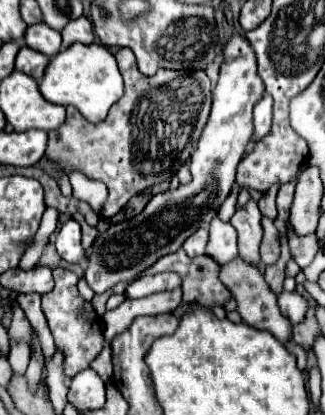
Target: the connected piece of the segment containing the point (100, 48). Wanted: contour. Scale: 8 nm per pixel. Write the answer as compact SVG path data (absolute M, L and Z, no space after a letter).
M73 43L71 47L59 51L55 57L51 57L39 89L41 89L41 95L49 103L65 105L65 107L73 105L81 111L81 115L89 123L101 123L107 117L109 107L113 103L117 103L119 97L123 95L123 79L117 69L117 61L115 61L113 53L105 45Z

